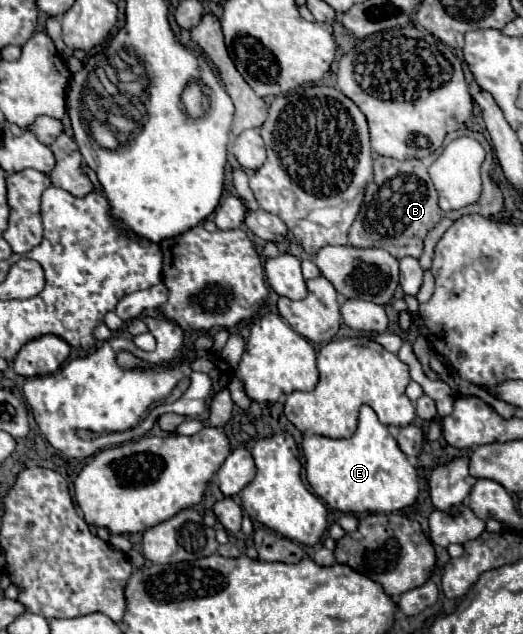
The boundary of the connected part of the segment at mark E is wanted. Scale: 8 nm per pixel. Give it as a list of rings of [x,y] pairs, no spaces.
[[[361,406],[359,426],[351,438],[325,438],[307,434],[303,438],[307,482],[313,492],[325,500],[331,508],[361,514],[361,512],[395,512],[411,506],[419,494],[417,470],[409,464],[407,456],[397,446],[397,440],[389,434],[377,414],[369,406]]]

